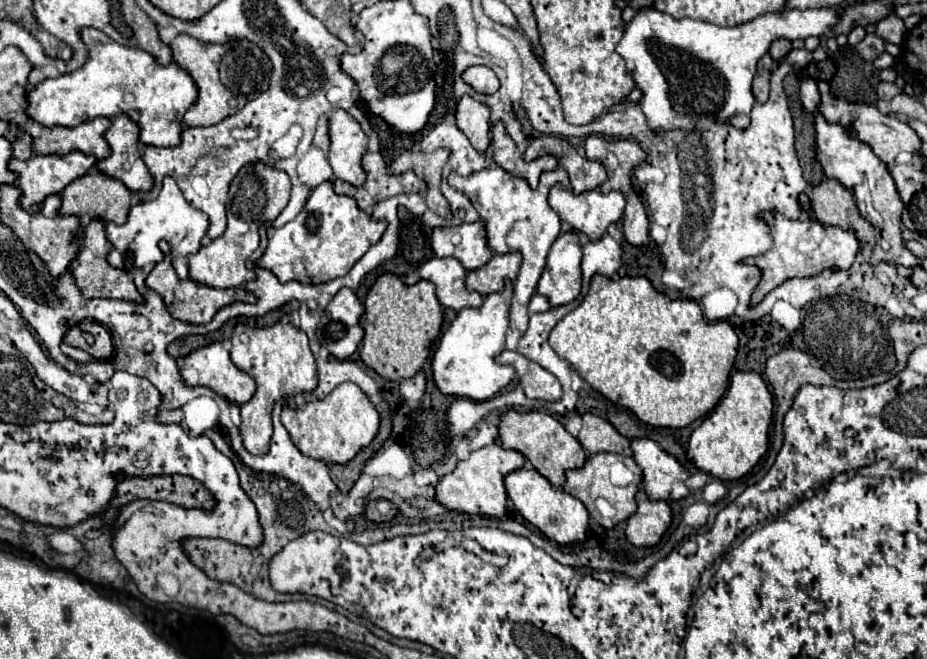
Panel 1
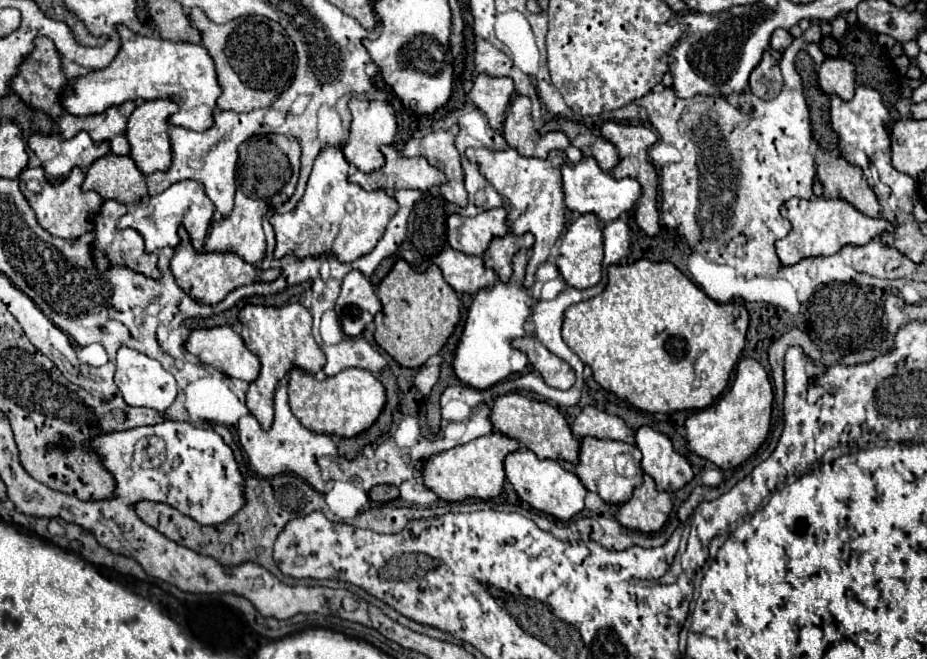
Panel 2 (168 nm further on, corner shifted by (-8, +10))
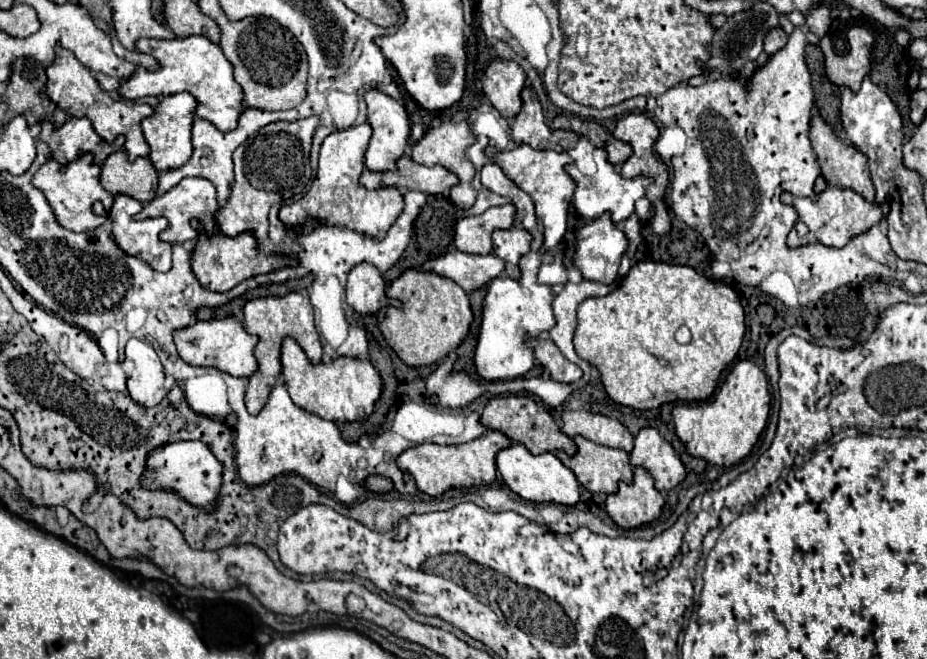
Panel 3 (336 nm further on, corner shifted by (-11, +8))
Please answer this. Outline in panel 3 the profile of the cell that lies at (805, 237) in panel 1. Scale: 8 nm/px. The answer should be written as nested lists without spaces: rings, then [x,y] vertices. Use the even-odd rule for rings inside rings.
[[[827,187],[823,193],[819,193],[815,197],[795,197],[795,195],[783,193],[781,201],[785,205],[795,207],[799,221],[803,221],[809,227],[809,233],[805,237],[799,237],[797,231],[793,231],[793,235],[787,241],[787,247],[793,247],[793,249],[801,247],[801,245],[809,245],[809,243],[821,243],[827,247],[845,247],[855,235],[867,233],[873,225],[877,225],[883,217],[886,217],[885,213],[887,212],[888,215],[890,210],[888,202],[883,204],[869,203],[861,195],[857,195],[855,191],[837,189],[837,187]]]

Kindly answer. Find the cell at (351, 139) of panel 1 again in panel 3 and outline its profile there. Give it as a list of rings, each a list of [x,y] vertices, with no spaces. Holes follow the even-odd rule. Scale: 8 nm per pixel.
[[[367,91],[365,103],[367,103],[367,123],[373,129],[369,147],[365,151],[365,167],[369,171],[381,171],[381,173],[395,171],[395,161],[403,155],[409,139],[409,129],[411,129],[405,107],[381,91]]]

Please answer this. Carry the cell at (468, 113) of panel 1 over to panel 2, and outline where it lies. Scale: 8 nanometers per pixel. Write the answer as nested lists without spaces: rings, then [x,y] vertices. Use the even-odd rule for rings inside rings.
[[[480,73],[470,91],[472,103],[488,115],[490,127],[494,131],[502,129],[504,113],[514,95],[514,81],[510,77],[490,77],[488,73]]]

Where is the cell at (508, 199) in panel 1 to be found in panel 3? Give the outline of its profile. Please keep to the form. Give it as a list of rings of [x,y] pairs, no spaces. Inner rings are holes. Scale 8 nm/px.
[[[519,145],[511,151],[489,151],[489,157],[493,163],[501,167],[501,171],[517,187],[521,187],[525,193],[531,195],[535,203],[537,219],[539,223],[543,223],[543,235],[545,235],[543,251],[551,251],[567,231],[567,213],[569,213],[569,203],[575,191],[575,181],[565,171],[565,165],[571,163],[571,157],[565,151],[563,153],[539,151],[529,145]]]

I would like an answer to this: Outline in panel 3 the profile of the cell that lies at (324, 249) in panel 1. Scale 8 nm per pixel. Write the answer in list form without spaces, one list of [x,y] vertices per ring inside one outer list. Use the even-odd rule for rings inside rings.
[[[361,123],[357,127],[333,131],[323,141],[319,151],[319,171],[309,193],[301,201],[285,205],[279,211],[279,219],[289,231],[301,229],[307,221],[317,221],[319,225],[325,223],[329,227],[345,227],[377,241],[385,237],[389,227],[403,211],[403,197],[395,187],[381,187],[377,191],[367,191],[359,183],[359,175],[365,167],[363,155],[369,137],[371,137],[371,127],[367,123]]]

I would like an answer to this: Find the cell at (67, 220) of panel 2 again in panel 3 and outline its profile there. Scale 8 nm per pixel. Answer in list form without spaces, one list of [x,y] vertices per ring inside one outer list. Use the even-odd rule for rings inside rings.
[[[85,155],[83,159],[77,159],[75,163],[69,163],[67,167],[61,167],[59,163],[55,163],[55,159],[49,159],[45,165],[41,165],[41,169],[35,173],[31,183],[45,195],[47,203],[51,205],[55,213],[57,223],[69,231],[79,233],[79,231],[91,231],[105,221],[105,217],[93,215],[91,207],[95,201],[101,201],[103,205],[113,203],[113,195],[105,191],[99,183],[99,173],[101,169],[99,165],[93,163],[91,155]]]

